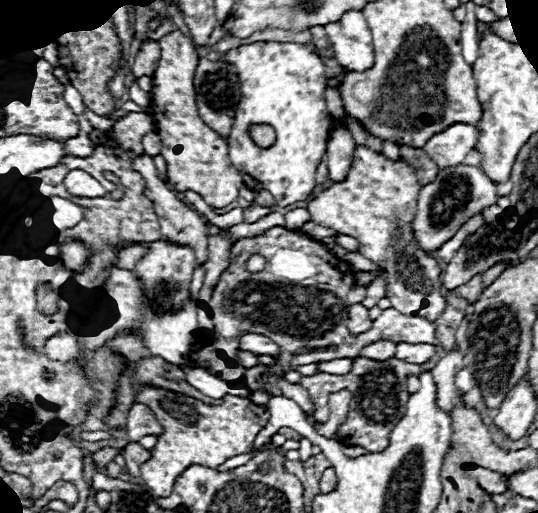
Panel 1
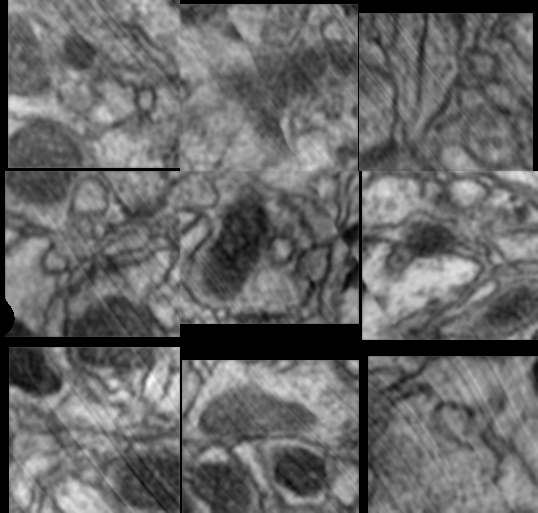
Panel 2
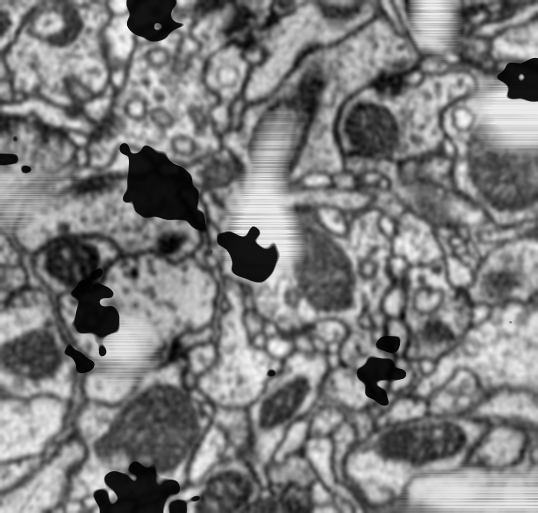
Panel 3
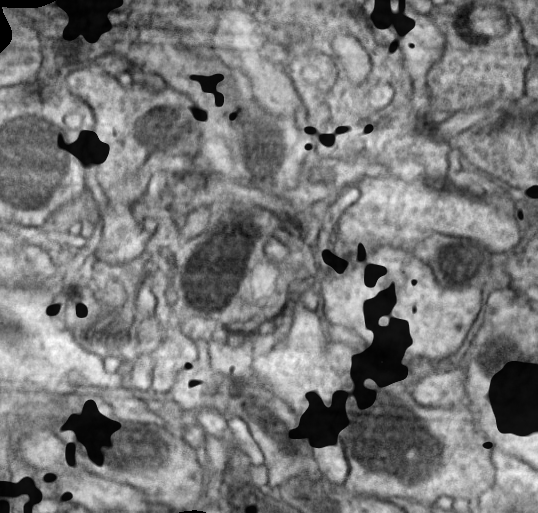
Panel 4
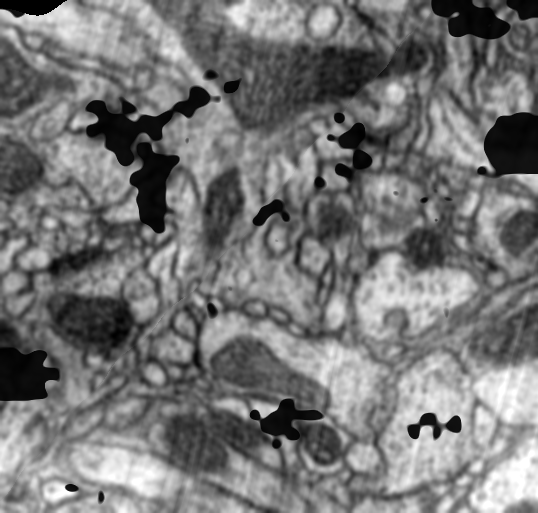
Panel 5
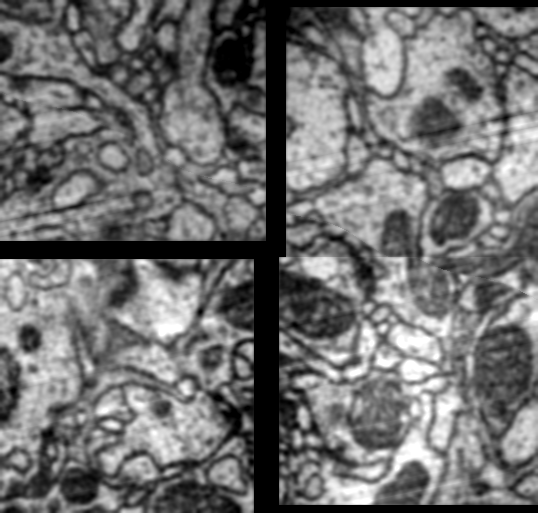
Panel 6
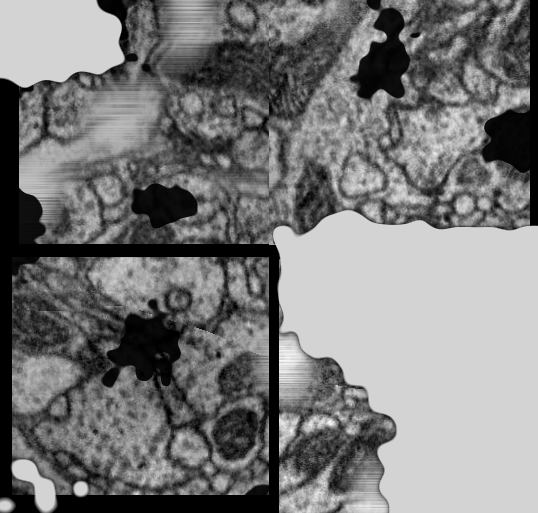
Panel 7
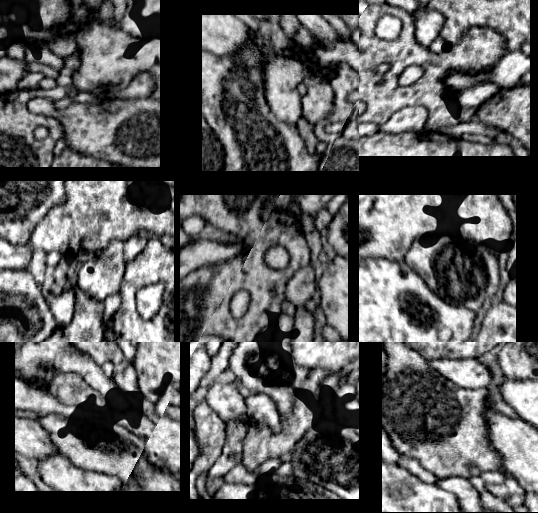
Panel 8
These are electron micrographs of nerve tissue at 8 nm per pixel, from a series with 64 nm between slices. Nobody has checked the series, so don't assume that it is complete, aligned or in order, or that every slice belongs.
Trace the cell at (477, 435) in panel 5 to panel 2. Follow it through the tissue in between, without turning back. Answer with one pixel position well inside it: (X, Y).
(481, 423)

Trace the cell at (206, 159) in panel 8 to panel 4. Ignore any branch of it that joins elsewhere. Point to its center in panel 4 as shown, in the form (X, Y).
(132, 122)

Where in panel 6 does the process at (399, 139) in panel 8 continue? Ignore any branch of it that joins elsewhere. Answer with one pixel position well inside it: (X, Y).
(190, 117)

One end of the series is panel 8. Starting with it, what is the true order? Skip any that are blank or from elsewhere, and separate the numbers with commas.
8, 3, 4, 1, 6, 2, 7, 5

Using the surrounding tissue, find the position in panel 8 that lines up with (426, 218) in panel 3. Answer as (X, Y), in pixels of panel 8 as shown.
(95, 238)

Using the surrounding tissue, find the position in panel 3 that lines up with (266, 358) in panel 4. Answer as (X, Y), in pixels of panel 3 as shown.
(271, 358)

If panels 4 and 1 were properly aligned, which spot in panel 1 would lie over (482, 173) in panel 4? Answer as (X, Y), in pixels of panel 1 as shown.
(127, 80)

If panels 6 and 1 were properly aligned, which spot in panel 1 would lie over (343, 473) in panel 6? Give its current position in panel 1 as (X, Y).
(349, 461)

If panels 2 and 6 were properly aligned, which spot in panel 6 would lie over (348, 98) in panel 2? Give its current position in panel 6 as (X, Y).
(130, 179)

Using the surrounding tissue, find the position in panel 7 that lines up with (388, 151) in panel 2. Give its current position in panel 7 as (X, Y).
(178, 136)

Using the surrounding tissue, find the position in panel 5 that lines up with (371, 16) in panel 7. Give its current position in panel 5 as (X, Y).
(169, 28)

